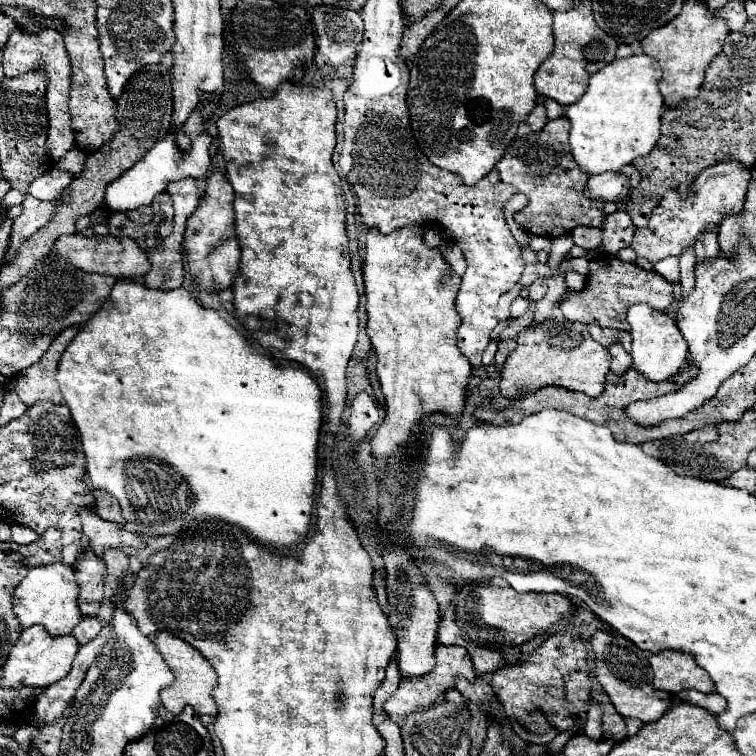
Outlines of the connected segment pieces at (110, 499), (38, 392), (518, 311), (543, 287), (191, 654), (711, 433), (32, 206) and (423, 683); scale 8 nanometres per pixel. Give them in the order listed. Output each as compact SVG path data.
M96 489L96 491L94 491L94 497L96 497L94 511L96 511L102 519L124 525L122 509L118 507L118 499L114 499L114 495L108 495L108 491L98 491L98 489Z
M78 327L64 329L52 341L46 355L36 365L22 371L22 375L16 379L14 391L24 405L32 407L34 403L40 403L40 401L64 403L62 393L58 389L58 381L56 381L56 369L58 369L60 355L64 353L64 349L68 347L68 343L74 339L76 333L78 333Z
M516 297L516 299L512 301L512 305L510 305L510 317L516 319L516 317L524 315L526 309L528 309L528 303L530 303L530 301L524 299L524 297Z
M538 279L538 281L534 281L534 283L528 287L528 297L530 297L532 301L540 301L540 299L546 295L546 291L548 291L546 281L544 281L544 279Z
M166 631L158 633L154 637L154 643L158 647L158 651L164 655L166 663L170 665L170 669L174 671L176 675L176 681L174 685L170 685L168 689L164 689L160 693L160 699L162 699L162 705L172 713L172 715L180 715L182 709L186 705L194 707L194 711L198 715L216 715L216 703L214 703L214 697L212 697L212 691L216 687L216 671L212 669L212 665L206 661L206 657L194 649L190 643L182 641L180 637L174 637Z
M704 425L696 431L690 431L684 435L684 439L688 443L708 443L708 441L716 441L718 439L718 427L716 425Z
M26 195L22 203L24 211L18 219L14 219L14 231L10 235L10 251L6 251L6 259L2 259L2 263L8 263L10 259L14 259L14 251L18 251L18 247L52 217L60 199L62 197L48 203L48 201L38 201L32 195Z
M438 645L436 651L434 651L434 659L436 659L436 665L434 665L434 671L426 673L426 675L420 675L418 679L402 679L400 681L400 687L398 691L394 693L394 697L390 697L382 709L388 717L406 717L414 711L422 711L422 709L428 709L430 705L438 703L444 699L444 691L448 687L454 687L454 677L456 675L466 675L466 679L474 679L474 667L472 667L472 661L468 657L468 653L462 649L462 647L446 647L446 645Z

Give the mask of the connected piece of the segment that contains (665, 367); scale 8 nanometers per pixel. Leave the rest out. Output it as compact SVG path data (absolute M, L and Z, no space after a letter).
M632 305L628 309L628 323L630 323L630 333L632 333L632 359L634 359L634 367L648 379L652 381L666 381L670 377L674 377L688 361L688 347L686 347L686 339L682 337L682 333L676 327L676 321L664 313L658 311L650 305Z

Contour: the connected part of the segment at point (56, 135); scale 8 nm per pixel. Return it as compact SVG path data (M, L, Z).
M14 29L6 49L4 49L4 75L6 77L16 77L20 73L32 71L38 63L44 65L46 73L48 73L48 91L46 91L46 105L48 105L48 139L46 139L46 147L48 147L48 155L52 157L52 161L58 161L62 155L66 155L66 151L70 151L70 147L74 147L74 133L70 129L70 113L68 113L68 97L70 97L70 59L64 47L64 39L58 31L50 31L44 29L40 33L28 33L22 29Z

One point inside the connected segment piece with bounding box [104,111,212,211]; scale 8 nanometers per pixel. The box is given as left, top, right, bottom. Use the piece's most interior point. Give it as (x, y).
(138, 186)

